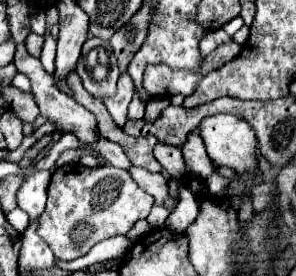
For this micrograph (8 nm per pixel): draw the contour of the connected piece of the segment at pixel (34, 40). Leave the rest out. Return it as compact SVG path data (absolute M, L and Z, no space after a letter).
M30 34L30 36L26 38L26 48L28 48L28 52L30 52L34 58L40 58L42 46L44 46L44 36L38 36L38 34Z

